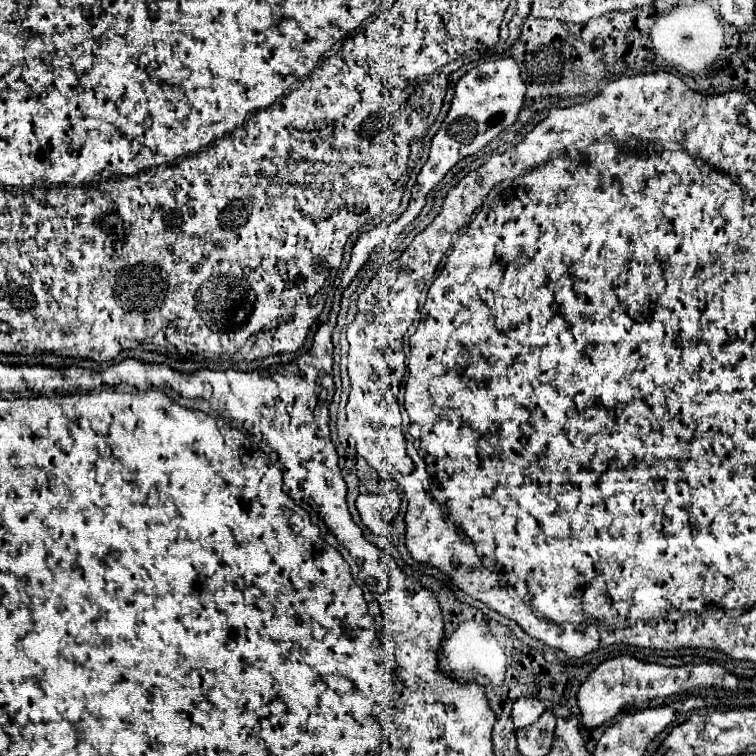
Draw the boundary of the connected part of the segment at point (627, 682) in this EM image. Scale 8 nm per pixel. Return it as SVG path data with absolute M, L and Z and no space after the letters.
M616 656L602 662L590 676L580 684L576 700L582 714L582 724L592 730L608 720L612 720L624 706L648 702L652 698L664 698L672 694L688 694L696 688L722 688L722 690L736 690L738 678L726 672L722 666L716 664L686 664L686 666L660 666L640 662L634 656Z

